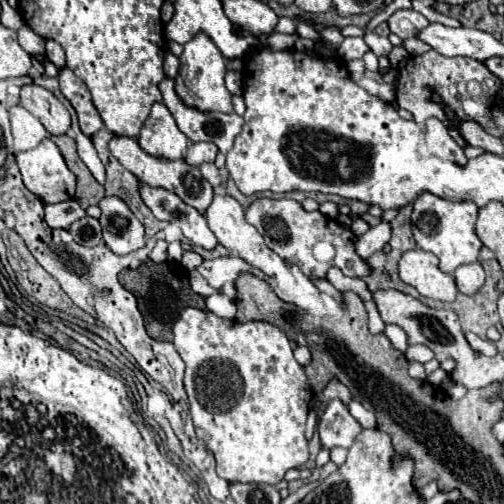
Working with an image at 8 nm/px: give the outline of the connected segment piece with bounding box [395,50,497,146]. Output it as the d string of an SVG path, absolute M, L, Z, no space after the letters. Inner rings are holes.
M429 50L429 52L421 54L421 56L411 56L411 58L407 60L405 68L399 72L399 78L397 78L397 84L395 84L397 104L401 106L401 108L398 109L398 113L406 120L413 120L413 118L415 118L415 122L417 122L419 126L423 126L423 122L425 122L427 118L435 116L435 118L439 118L441 122L447 124L447 128L449 128L451 136L457 140L457 144L465 146L465 142L461 140L459 132L453 128L453 122L449 122L449 120L445 118L443 108L441 108L439 104L431 102L431 90L437 90L437 92L441 94L441 98L451 106L452 110L457 112L457 116L461 116L463 120L465 120L465 118L473 118L473 120L477 120L483 128L487 128L487 126L485 126L485 124L487 124L487 118L485 118L485 116L479 118L477 112L467 112L467 102L465 102L467 99L477 100L483 96L485 89L484 81L486 80L495 80L495 82L497 82L497 78L485 68L483 62L473 60L473 58L467 58L467 56L447 58L447 56L441 56L441 54L435 52L435 50Z

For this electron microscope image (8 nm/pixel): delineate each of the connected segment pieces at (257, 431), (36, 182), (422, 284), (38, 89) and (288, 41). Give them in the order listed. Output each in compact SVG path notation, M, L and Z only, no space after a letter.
M185 308L179 316L179 320L173 326L173 344L175 350L179 352L179 356L185 362L185 390L189 396L189 404L191 404L191 416L193 416L193 424L195 424L195 432L197 436L209 446L209 450L213 452L215 460L217 460L217 474L221 478L225 478L227 482L255 482L255 484L277 484L283 480L285 472L289 468L299 468L307 462L309 458L309 448L307 448L307 438L305 438L305 422L307 422L307 412L309 412L309 404L313 398L311 386L307 382L305 370L303 366L293 358L293 350L289 344L289 338L273 324L269 322L237 322L237 320L225 320L219 318L211 312L199 310L199 308Z
M45 138L37 148L19 152L17 166L27 190L43 202L69 200L75 194L75 174L67 168L55 142Z
M407 250L399 260L399 278L413 286L421 296L453 302L457 296L457 286L451 274L439 270L439 260L435 254L425 250Z
M21 86L21 106L41 120L49 134L65 134L71 124L71 116L63 102L43 86Z
M293 32L293 34L271 34L269 38L267 38L267 42L265 44L269 44L269 46L273 46L273 50L281 50L281 48L293 48L295 46L295 42L297 42L297 38L299 38L299 34L297 32Z

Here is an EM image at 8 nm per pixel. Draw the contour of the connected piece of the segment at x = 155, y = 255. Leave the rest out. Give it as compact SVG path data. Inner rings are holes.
M159 240L157 244L155 244L155 248L151 250L151 254L149 254L149 258L153 260L153 262L165 262L167 260L167 242L165 240Z

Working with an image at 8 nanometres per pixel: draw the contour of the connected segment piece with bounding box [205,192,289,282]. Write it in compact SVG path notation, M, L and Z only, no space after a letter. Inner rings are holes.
M215 192L211 206L205 210L205 218L207 218L207 224L209 224L211 232L213 232L215 238L219 240L219 244L223 244L231 254L241 256L243 260L247 260L247 262L253 264L255 268L263 270L267 276L275 276L277 282L281 282L281 280L285 280L285 278L289 276L289 270L287 270L287 264L283 262L283 258L279 258L273 250L269 250L269 248L265 246L263 236L257 232L257 228L253 228L253 226L245 220L243 208L241 208L241 204L239 204L233 196Z

